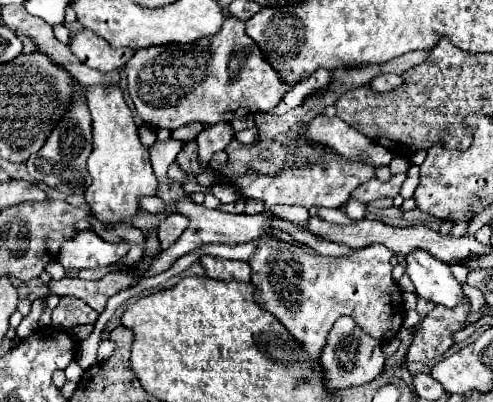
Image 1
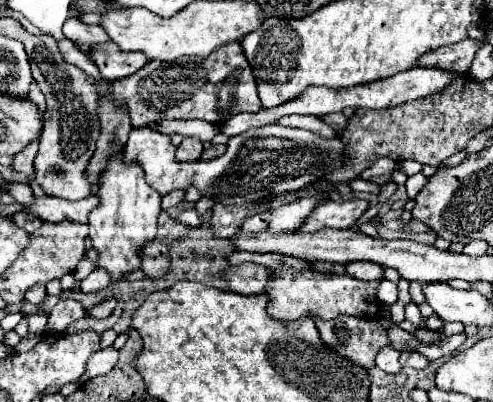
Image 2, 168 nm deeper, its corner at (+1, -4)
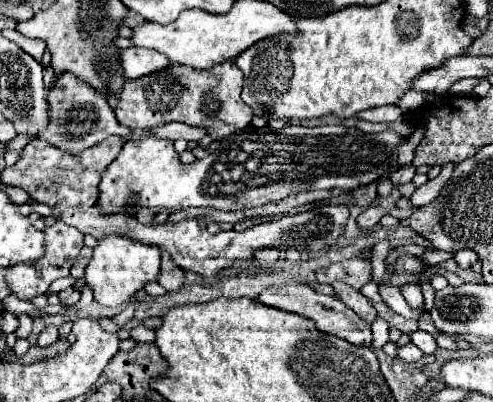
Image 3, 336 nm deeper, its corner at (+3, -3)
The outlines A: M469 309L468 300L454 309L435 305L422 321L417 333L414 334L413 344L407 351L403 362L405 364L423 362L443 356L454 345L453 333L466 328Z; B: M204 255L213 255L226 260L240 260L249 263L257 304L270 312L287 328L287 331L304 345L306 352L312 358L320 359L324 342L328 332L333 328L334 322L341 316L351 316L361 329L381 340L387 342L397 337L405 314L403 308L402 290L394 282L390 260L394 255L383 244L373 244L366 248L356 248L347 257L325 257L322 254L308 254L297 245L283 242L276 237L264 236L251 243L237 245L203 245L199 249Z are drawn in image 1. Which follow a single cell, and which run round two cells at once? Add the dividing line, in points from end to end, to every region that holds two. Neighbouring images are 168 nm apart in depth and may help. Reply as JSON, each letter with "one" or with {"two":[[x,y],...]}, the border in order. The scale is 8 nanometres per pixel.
{"A":"one","B":"one"}

